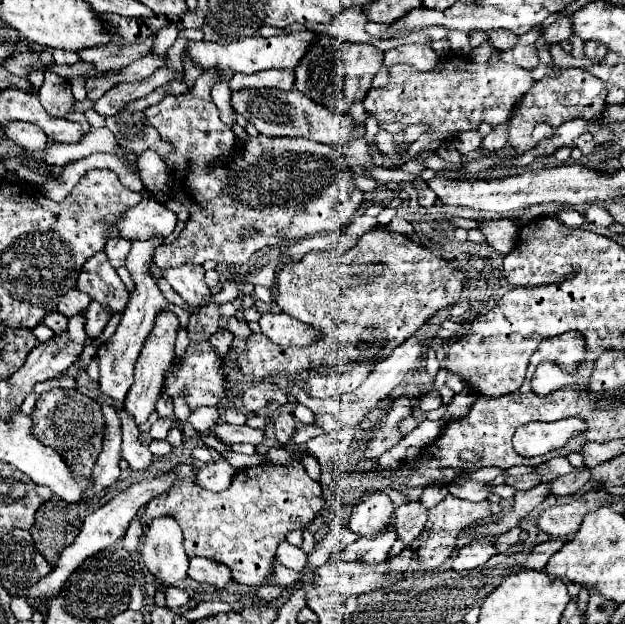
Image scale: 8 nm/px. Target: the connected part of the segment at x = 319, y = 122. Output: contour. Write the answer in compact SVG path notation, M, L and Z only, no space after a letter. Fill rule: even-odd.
M236 90L232 92L232 106L244 118L254 118L254 126L266 136L302 136L322 144L336 144L364 136L364 128L356 128L350 116L338 116L332 110L312 102L298 90Z

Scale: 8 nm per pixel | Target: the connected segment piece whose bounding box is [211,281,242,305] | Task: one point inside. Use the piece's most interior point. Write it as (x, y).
(231, 290)

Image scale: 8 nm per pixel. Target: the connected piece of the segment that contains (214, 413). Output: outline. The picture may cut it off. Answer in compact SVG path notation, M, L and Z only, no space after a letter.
M198 408L198 410L194 410L194 412L190 414L188 420L190 420L190 424L192 424L196 430L208 430L210 426L216 424L218 416L220 416L218 408Z

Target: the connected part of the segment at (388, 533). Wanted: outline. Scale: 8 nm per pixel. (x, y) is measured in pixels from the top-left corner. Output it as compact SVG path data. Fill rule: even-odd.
M394 524L388 526L380 536L376 538L358 538L354 544L350 544L346 550L342 550L338 556L332 556L332 562L366 562L366 564L378 564L388 558L388 550L396 540L396 528Z

